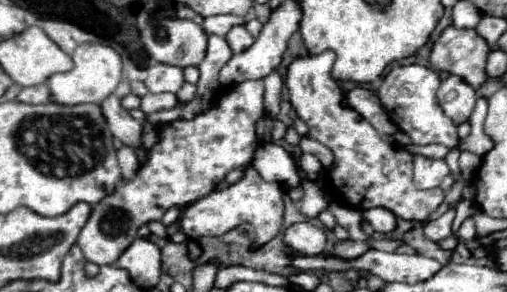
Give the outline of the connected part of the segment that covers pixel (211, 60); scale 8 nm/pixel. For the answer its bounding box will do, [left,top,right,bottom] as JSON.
[146,35,232,125]

